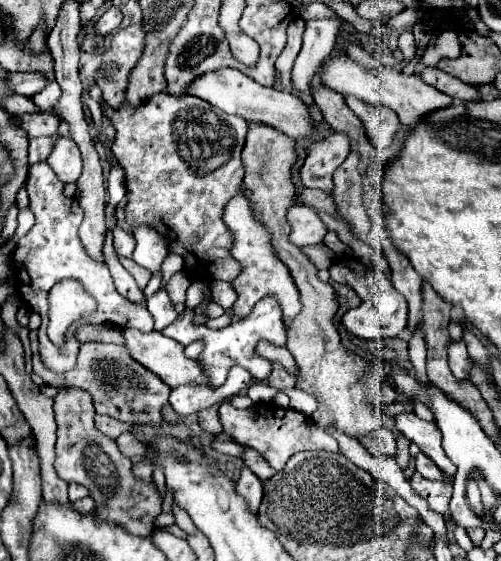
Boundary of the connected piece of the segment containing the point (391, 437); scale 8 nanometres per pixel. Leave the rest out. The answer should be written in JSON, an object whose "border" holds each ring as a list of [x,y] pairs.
{"border":[[[381,426],[377,428],[373,434],[369,436],[363,436],[359,440],[371,454],[381,454],[381,456],[393,456],[397,452],[395,448],[395,434],[387,428],[387,426]]]}

